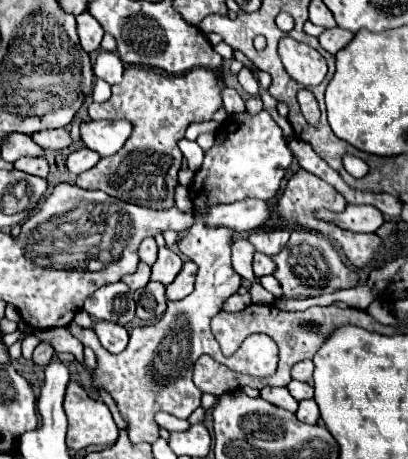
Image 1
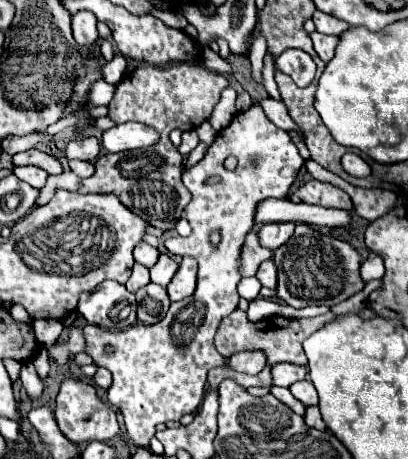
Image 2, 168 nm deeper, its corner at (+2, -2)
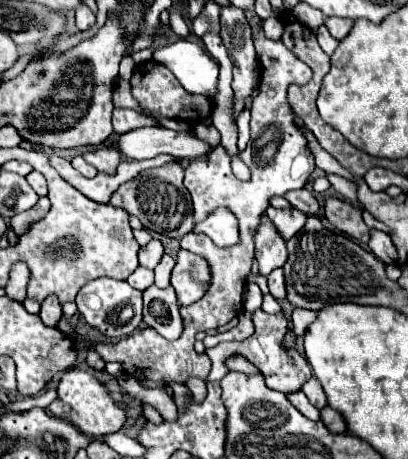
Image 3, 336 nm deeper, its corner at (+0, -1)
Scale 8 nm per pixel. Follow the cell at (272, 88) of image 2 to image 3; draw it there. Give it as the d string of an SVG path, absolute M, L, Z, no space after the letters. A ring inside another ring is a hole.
M274 12L270 17L263 20L264 33L272 40L279 40L284 32L284 23L279 13Z

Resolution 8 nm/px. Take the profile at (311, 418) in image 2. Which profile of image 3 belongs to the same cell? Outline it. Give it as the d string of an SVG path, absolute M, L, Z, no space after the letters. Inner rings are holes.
M330 406L322 408L322 422L328 426L330 432L334 434L344 434L346 432L346 422L342 418L342 414Z

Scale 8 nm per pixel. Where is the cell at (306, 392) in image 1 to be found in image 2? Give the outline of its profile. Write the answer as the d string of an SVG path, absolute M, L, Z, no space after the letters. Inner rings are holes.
M304 379L304 381L300 381L300 383L294 383L294 385L290 387L290 391L292 391L292 395L294 395L298 401L302 401L304 405L318 405L318 393L316 393L314 385L312 385L308 379Z

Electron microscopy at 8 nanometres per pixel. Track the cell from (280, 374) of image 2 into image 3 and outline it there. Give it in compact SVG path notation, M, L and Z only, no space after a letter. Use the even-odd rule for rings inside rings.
M256 310L254 312L254 334L252 338L244 340L244 342L238 342L238 348L232 346L232 348L226 348L230 350L228 354L234 354L234 352L240 352L248 358L252 358L252 364L256 368L260 368L264 372L264 378L266 378L266 384L268 388L272 390L278 390L284 394L290 394L290 392L296 392L302 388L302 384L306 380L310 380L312 376L312 368L308 364L308 360L298 354L294 348L286 348L284 344L284 338L286 338L286 332L288 332L288 320L284 316L284 312L278 312L278 314L266 314L264 310Z

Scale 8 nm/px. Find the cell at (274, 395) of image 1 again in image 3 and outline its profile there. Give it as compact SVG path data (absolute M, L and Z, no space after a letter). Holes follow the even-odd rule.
M292 392L292 394L288 394L288 400L290 400L292 406L298 408L306 418L310 418L310 420L320 420L320 410L314 408L314 406L310 404L310 400L306 400L306 394L304 394L304 392Z

